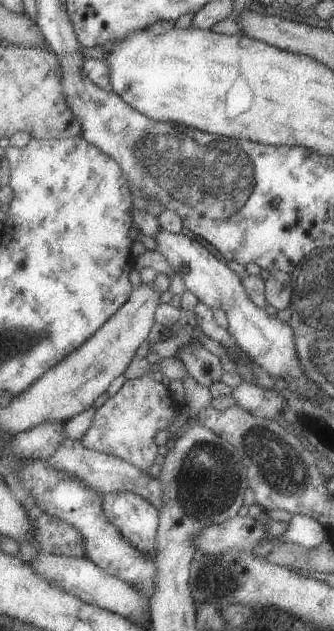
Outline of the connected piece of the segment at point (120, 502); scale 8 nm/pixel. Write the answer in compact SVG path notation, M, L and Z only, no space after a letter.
M107 493L103 513L121 537L141 555L157 547L155 533L159 527L159 509L137 493Z

